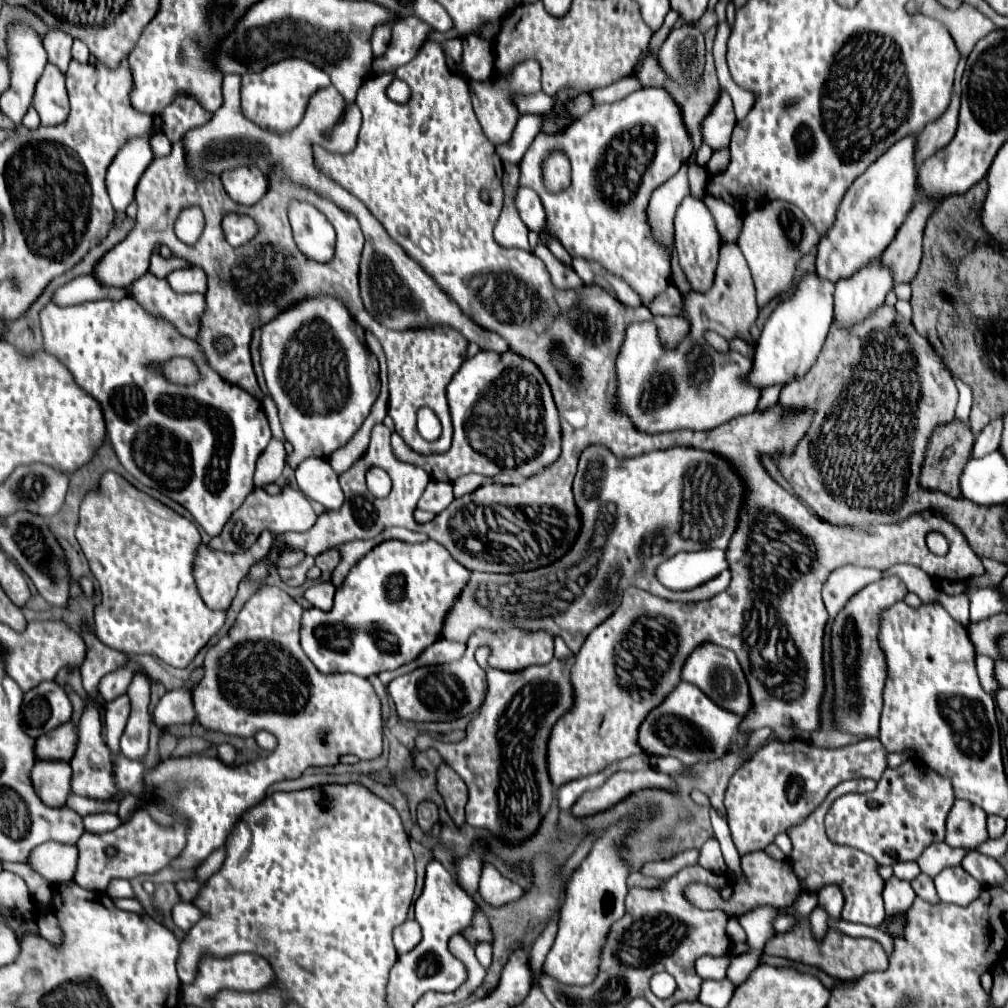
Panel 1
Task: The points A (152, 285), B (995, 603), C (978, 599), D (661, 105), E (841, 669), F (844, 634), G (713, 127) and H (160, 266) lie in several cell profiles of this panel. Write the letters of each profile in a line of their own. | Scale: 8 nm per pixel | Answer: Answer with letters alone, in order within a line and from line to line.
A
B C
D
E F
G
H

